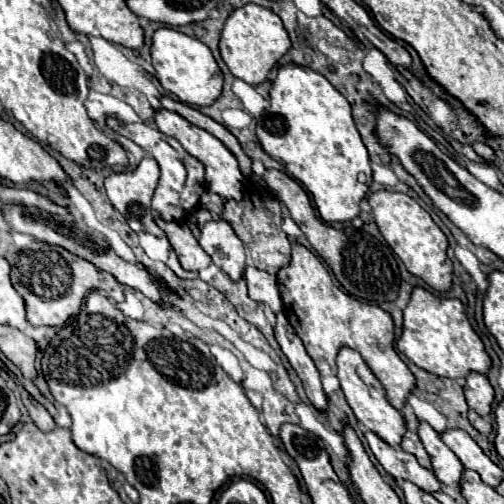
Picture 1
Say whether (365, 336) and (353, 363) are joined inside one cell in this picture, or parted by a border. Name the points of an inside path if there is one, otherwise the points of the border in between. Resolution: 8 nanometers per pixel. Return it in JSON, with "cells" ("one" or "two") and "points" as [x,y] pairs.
{"cells":"two","points":[[335,374],[337,352],[339,348],[348,346],[359,352],[363,357],[365,364],[375,374],[383,390]]}

